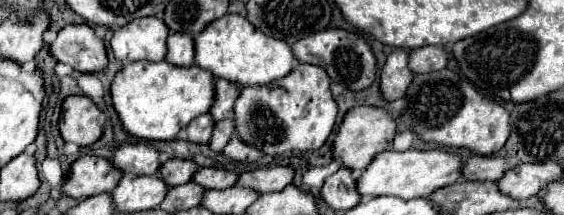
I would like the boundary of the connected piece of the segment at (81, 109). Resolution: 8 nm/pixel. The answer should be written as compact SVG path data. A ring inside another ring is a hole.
M69 95L63 101L63 113L59 121L59 131L65 141L75 145L91 145L101 137L101 125L97 121L99 109L89 103L89 97Z

